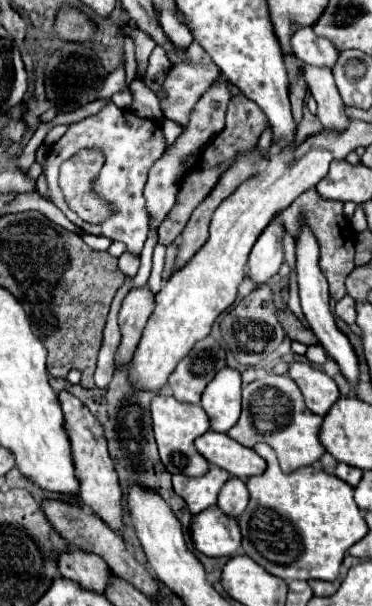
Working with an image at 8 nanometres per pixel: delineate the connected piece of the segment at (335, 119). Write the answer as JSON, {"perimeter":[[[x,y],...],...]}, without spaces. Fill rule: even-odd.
{"perimeter":[[[303,64],[301,74],[309,86],[309,92],[317,100],[317,118],[321,120],[323,128],[343,130],[347,126],[347,114],[331,70]]]}

